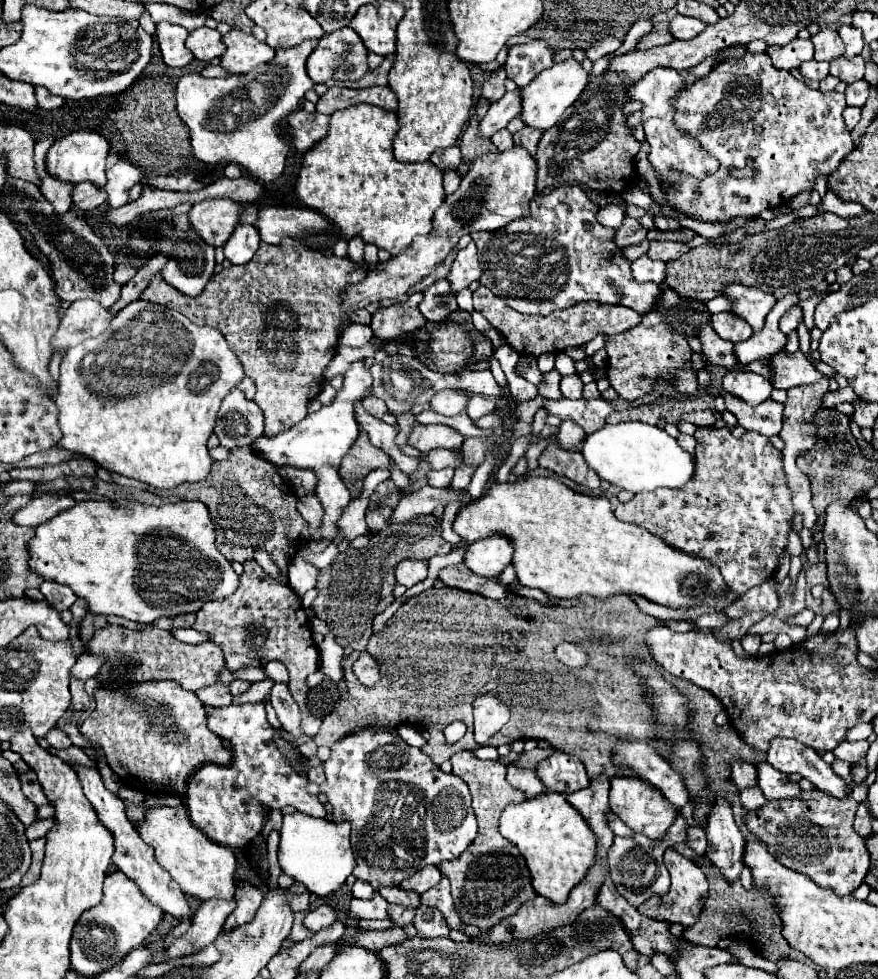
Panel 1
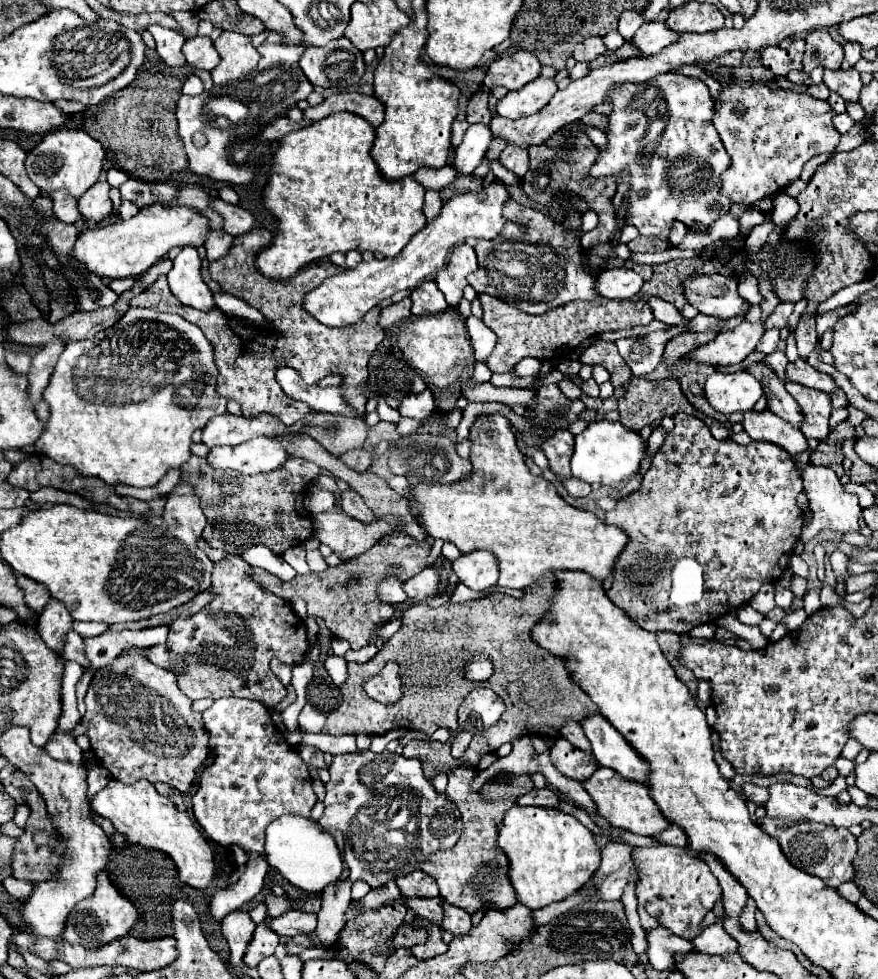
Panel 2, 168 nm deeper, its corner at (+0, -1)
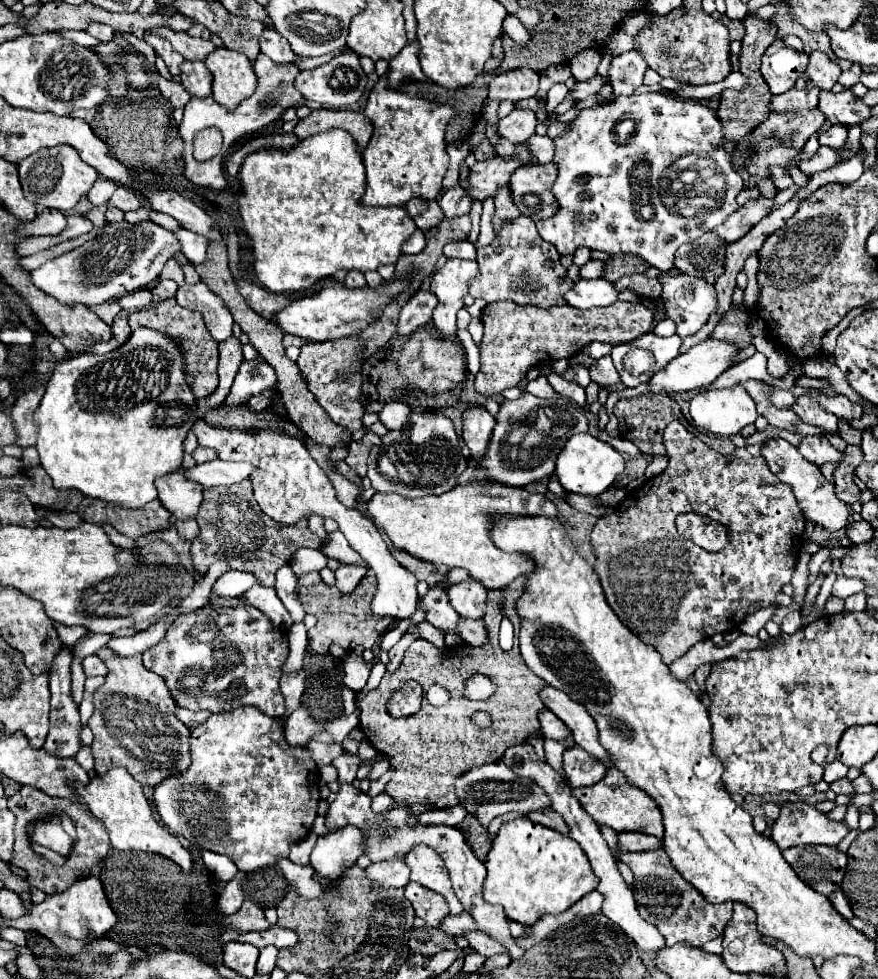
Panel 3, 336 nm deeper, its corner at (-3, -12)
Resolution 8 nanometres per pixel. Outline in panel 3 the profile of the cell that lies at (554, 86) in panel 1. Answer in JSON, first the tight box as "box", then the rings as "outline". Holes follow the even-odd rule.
{"box":[497,109,537,143],"outline":[[[515,109],[507,117],[503,117],[497,125],[497,133],[509,143],[523,143],[535,133],[537,117],[529,109]]]}

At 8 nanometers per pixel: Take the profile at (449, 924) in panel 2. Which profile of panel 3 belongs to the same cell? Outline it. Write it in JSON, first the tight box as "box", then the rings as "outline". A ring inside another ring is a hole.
{"box":[465,931,507,957],"outline":[[[471,931],[471,933],[467,933],[465,937],[469,939],[469,945],[471,945],[477,953],[481,953],[483,957],[491,957],[491,955],[497,955],[497,953],[507,953],[507,949],[505,949],[499,941],[487,937],[485,933]]]}

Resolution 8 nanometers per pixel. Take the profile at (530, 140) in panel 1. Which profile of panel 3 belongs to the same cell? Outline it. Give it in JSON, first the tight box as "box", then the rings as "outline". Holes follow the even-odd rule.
{"box":[493,187,519,235],"outline":[[[503,187],[499,193],[497,193],[497,199],[495,199],[495,213],[493,213],[493,229],[495,229],[495,235],[501,231],[501,225],[505,221],[513,221],[519,217],[519,211],[513,203],[513,199],[509,199],[509,187]]]}

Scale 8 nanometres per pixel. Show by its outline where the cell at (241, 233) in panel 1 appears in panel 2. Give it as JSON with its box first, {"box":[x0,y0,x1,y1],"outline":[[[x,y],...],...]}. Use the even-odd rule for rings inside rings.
{"box":[204,230,234,260],"outline":[[[212,230],[204,248],[208,252],[208,260],[220,260],[224,256],[228,256],[228,252],[234,246],[234,236],[220,232],[220,230]]]}

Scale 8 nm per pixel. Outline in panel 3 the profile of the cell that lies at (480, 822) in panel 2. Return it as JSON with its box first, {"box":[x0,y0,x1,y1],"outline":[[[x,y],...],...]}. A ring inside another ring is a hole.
{"box":[405,845,463,915],"outline":[[[415,845],[407,853],[405,863],[411,869],[411,881],[415,881],[431,891],[441,893],[447,899],[453,915],[463,911],[459,899],[453,895],[453,887],[451,887],[449,873],[445,871],[445,863],[441,863],[441,857],[433,849],[429,849],[427,845]]]}

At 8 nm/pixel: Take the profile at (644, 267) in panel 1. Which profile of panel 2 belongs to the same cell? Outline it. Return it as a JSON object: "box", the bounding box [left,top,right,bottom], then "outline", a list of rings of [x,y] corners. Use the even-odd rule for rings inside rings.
{"box":[598,268,644,298],"outline":[[[614,268],[614,270],[604,270],[598,276],[598,288],[602,296],[606,298],[628,298],[634,296],[642,288],[644,280],[640,274],[628,268]]]}

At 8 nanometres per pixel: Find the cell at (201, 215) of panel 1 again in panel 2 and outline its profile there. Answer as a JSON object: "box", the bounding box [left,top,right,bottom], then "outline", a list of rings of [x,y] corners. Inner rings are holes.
{"box":[74,206,210,278],"outline":[[[150,206],[142,208],[130,220],[82,230],[74,246],[74,256],[80,264],[86,264],[90,272],[96,272],[102,278],[138,278],[174,246],[204,246],[208,232],[210,220],[192,206]]]}

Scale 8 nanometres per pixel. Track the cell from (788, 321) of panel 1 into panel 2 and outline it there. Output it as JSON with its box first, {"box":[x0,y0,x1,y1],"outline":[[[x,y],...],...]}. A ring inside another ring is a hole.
{"box":[756,328,780,354],"outline":[[[770,328],[770,330],[766,330],[766,334],[762,336],[762,340],[758,342],[756,350],[758,350],[758,352],[764,352],[764,354],[772,354],[772,352],[776,350],[778,342],[780,342],[780,330],[778,330],[778,328]]]}

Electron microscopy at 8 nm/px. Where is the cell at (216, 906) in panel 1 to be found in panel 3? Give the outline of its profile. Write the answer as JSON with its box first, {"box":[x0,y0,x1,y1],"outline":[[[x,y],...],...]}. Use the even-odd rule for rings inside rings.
{"box":[153,705,319,871],"outline":[[[243,705],[209,715],[205,723],[191,727],[191,765],[181,775],[153,785],[153,807],[159,821],[189,843],[227,855],[235,865],[241,865],[243,871],[269,867],[287,857],[289,847],[311,831],[311,823],[317,817],[319,785],[317,765],[309,745],[289,745],[285,739],[285,721],[283,717],[267,717],[257,707]]]}

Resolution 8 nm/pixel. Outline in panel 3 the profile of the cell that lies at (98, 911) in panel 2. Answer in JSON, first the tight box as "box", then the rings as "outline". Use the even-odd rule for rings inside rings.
{"box":[3,875,117,955],"outline":[[[89,875],[89,877],[75,881],[67,891],[53,893],[43,903],[33,905],[31,913],[27,913],[19,919],[3,919],[3,923],[7,923],[7,927],[17,927],[23,931],[33,929],[33,931],[45,935],[47,939],[51,939],[53,945],[59,947],[63,953],[77,955],[77,953],[83,953],[83,945],[105,937],[105,933],[111,927],[115,927],[117,917],[115,917],[113,909],[109,907],[109,901],[105,897],[99,877]]]}

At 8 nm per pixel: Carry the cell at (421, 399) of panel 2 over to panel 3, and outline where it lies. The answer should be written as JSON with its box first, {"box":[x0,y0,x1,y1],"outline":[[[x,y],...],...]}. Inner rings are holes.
{"box":[379,401,411,429],"outline":[[[391,401],[379,411],[379,421],[387,429],[399,429],[405,423],[409,423],[409,415],[411,415],[411,407],[409,405],[399,403],[399,401]]]}

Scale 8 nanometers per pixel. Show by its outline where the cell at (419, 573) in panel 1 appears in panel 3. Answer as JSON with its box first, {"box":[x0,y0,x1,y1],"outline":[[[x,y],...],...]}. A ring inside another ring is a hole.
{"box":[423,587,459,635],"outline":[[[431,587],[423,599],[423,605],[427,609],[427,621],[431,625],[441,629],[443,633],[459,635],[459,629],[457,629],[459,615],[457,611],[453,611],[453,607],[449,607],[449,599],[445,591],[441,591],[439,587]]]}

